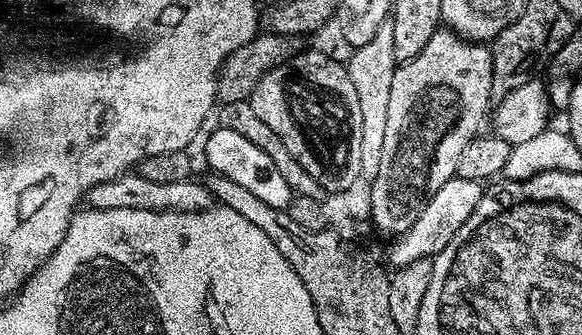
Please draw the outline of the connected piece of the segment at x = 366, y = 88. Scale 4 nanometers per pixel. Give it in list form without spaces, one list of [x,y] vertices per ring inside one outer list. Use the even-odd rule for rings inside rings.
[[[391,19],[382,22],[374,38],[366,42],[366,46],[355,49],[352,57],[346,60],[351,81],[354,82],[358,94],[358,106],[355,115],[360,115],[358,131],[362,136],[360,143],[361,177],[370,182],[378,174],[378,166],[382,159],[382,146],[386,142],[386,117],[390,114],[390,82],[394,82],[394,70],[397,62],[394,58],[394,26]]]

